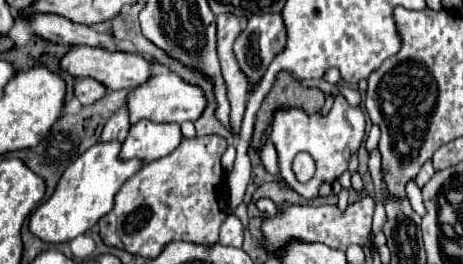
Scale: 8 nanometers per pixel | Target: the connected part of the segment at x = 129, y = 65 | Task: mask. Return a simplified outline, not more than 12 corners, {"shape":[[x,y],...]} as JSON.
{"shape":[[71,47],[59,69],[99,79],[109,91],[151,77],[151,63],[133,53]]}

